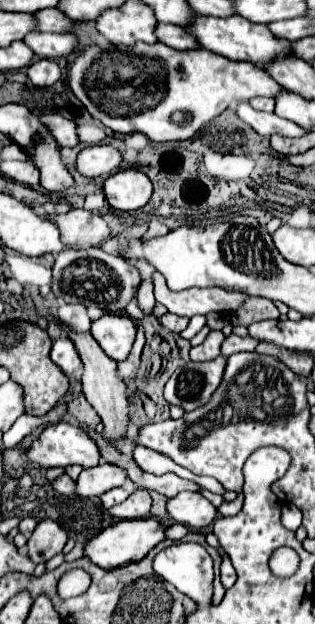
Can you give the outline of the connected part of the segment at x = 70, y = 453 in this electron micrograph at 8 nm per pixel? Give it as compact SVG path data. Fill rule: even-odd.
M59 422L59 424L49 424L41 434L39 438L29 446L29 450L25 452L27 454L27 462L33 464L33 466L39 466L43 470L47 468L65 468L69 464L79 464L83 468L91 468L91 466L97 466L97 446L95 442L83 432L79 430L77 426L73 424L67 424L67 422Z

